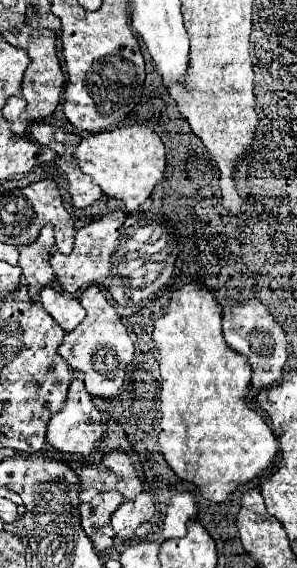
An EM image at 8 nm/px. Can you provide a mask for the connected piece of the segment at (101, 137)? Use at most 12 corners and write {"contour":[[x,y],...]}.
{"contour":[[135,125],[87,135],[73,155],[129,213],[150,197],[165,146]]}

